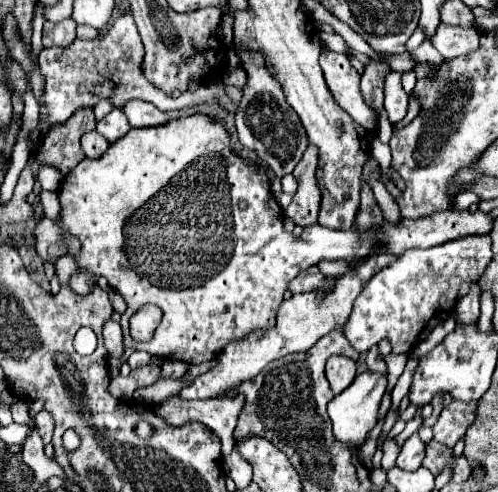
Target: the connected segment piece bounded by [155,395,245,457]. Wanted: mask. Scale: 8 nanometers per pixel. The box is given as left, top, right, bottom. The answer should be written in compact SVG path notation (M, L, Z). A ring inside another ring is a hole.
M223 395L207 401L183 401L181 397L169 397L161 401L155 411L169 425L183 425L189 421L197 421L207 425L223 443L221 455L227 457L235 449L233 431L237 425L237 417L243 411L243 395Z

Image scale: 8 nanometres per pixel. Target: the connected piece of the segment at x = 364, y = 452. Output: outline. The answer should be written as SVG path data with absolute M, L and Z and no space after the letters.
M381 418L375 425L375 427L370 431L369 437L366 442L359 448L359 458L361 462L367 469L372 468L372 457L376 451L377 439L381 433L382 427L385 422L385 418Z

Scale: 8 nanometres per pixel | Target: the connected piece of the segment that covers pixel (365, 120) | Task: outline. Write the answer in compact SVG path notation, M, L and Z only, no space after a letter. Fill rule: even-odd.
M323 49L323 75L335 101L353 117L355 123L373 131L375 113L363 103L359 93L359 73L351 67L349 59L341 53Z

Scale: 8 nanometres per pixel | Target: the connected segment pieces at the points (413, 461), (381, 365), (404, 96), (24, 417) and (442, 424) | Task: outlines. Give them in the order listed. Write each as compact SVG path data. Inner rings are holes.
M413 433L401 447L401 453L397 457L397 467L403 471L415 471L421 467L425 455L425 443L419 439L417 433Z
M377 347L369 349L369 353L367 353L367 367L369 367L371 371L379 371L379 373L385 371L385 361L383 361L383 357L377 353Z
M391 71L385 77L385 111L391 123L399 123L409 109L409 93L401 85L401 73Z
M23 401L13 403L13 405L11 405L13 421L15 421L15 423L19 423L19 425L29 425L29 423L31 423L31 417L29 417L27 409L29 409L29 407L27 407L27 403L23 403Z
M453 399L451 405L447 405L441 411L441 415L432 427L433 439L453 447L457 439L463 437L467 427L473 423L475 411L477 411L477 403L463 403L463 401Z

